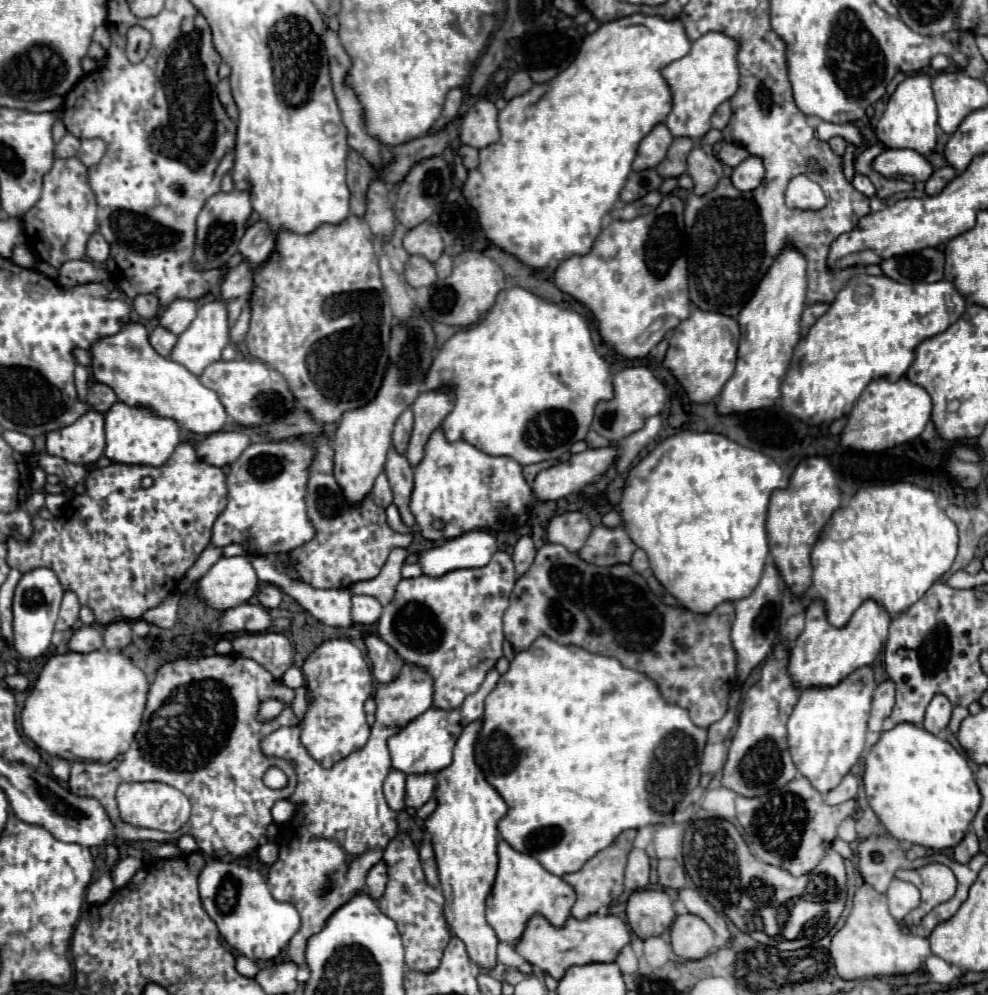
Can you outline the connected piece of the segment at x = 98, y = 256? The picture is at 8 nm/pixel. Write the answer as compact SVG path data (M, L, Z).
M95 232L87 242L87 258L97 264L103 264L109 258L109 244L99 232Z

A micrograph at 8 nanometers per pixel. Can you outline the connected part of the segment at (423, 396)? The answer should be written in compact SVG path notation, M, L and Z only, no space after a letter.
M429 390L421 392L419 398L413 402L415 412L415 428L411 434L411 442L407 448L407 460L411 466L417 466L423 458L425 444L435 428L441 426L443 418L453 408L453 396L447 390Z

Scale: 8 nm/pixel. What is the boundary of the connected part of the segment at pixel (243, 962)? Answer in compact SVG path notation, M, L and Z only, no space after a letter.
M239 956L237 958L237 972L243 974L243 976L247 976L247 978L253 978L259 972L259 966L253 960L249 960L245 956Z

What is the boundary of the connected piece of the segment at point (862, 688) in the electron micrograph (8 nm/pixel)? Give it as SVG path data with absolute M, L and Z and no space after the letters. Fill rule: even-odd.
M869 666L851 672L837 686L825 688L805 688L799 696L799 702L789 716L789 752L797 770L817 788L819 792L833 790L841 778L851 770L859 760L865 736L867 720L871 710L871 696L875 690L873 670Z

